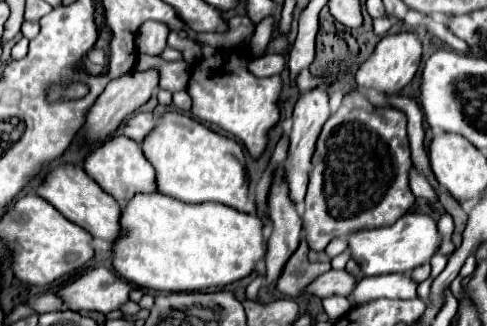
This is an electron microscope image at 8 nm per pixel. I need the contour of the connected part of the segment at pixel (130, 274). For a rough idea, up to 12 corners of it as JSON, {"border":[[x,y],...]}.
{"border":[[138,193],[114,269],[154,291],[250,277],[264,221]]}

